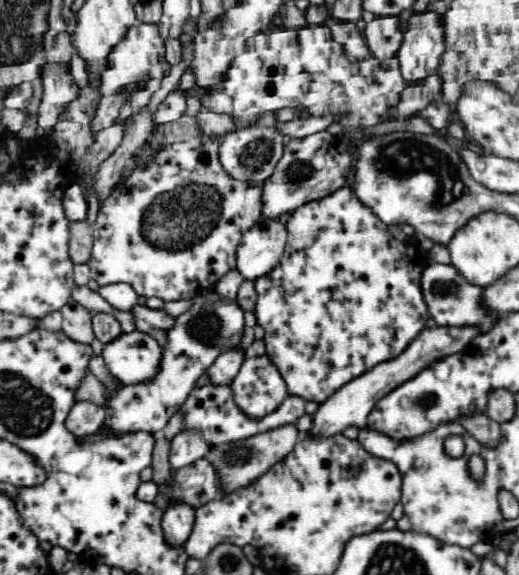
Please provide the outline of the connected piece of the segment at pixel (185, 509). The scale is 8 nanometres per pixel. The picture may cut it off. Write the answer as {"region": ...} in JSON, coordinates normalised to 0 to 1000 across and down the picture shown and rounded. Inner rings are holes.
{"region":[[[331,877],[314,889],[310,903],[312,925],[320,936],[320,946],[331,953],[356,951],[374,913],[376,889],[362,877]]]}

